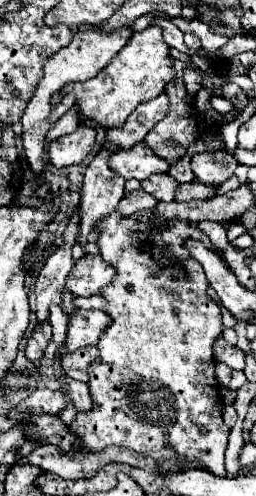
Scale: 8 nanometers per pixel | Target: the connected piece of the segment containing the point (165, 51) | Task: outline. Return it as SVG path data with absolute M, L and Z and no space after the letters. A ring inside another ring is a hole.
M150 25L144 31L136 31L128 45L124 45L114 57L112 63L106 65L96 77L84 81L84 83L70 83L66 85L64 93L74 91L76 93L76 105L80 107L80 113L98 125L110 129L122 125L126 117L136 109L138 103L150 101L158 97L166 83L172 81L176 75L172 57L170 57L170 47L162 39L162 27L160 25Z

